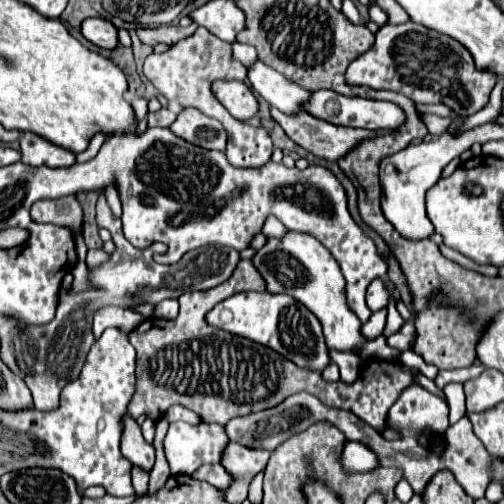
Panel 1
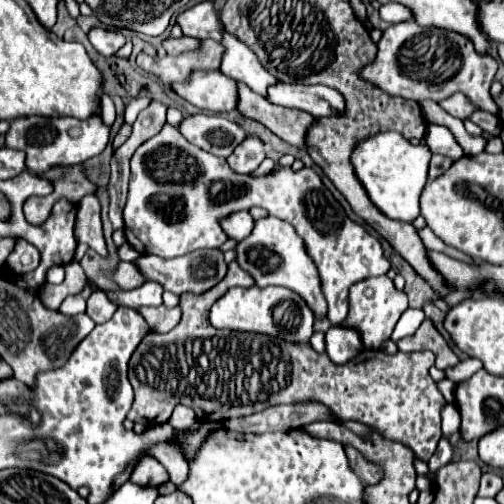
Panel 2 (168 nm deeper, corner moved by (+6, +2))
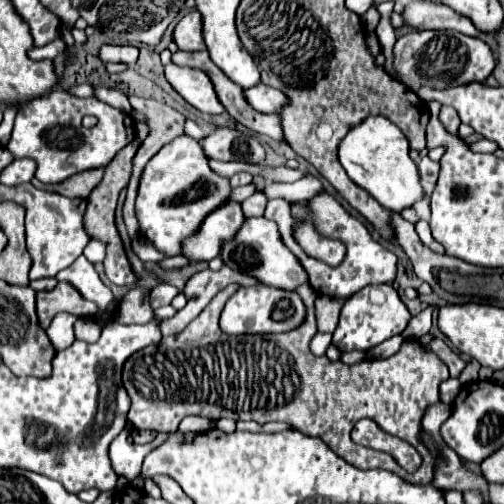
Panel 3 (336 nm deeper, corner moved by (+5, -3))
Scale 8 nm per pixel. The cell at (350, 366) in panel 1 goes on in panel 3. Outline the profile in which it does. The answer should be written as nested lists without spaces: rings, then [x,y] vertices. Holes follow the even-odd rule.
[[[318,332],[318,334],[312,338],[312,342],[310,342],[312,354],[314,354],[314,356],[324,356],[330,342],[332,342],[332,334],[322,334],[322,332]]]

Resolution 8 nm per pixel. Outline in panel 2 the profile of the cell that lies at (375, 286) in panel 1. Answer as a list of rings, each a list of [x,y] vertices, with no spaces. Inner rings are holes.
[[[387,275],[371,277],[371,279],[355,283],[349,289],[349,317],[341,323],[341,327],[349,327],[349,329],[359,331],[365,349],[379,349],[381,343],[391,337],[391,333],[393,333],[393,329],[405,309],[407,309],[407,295],[403,291],[397,291],[393,281]],[[367,287],[373,289],[373,297],[367,297],[363,293]]]

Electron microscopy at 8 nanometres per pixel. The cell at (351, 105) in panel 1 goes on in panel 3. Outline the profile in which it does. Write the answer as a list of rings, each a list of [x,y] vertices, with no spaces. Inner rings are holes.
[[[260,84],[260,86],[254,86],[254,88],[248,88],[246,92],[246,100],[260,112],[264,114],[274,114],[274,112],[280,112],[282,108],[286,108],[290,104],[290,98],[286,98],[286,94],[282,94],[280,90],[276,88],[270,88],[266,84]]]

